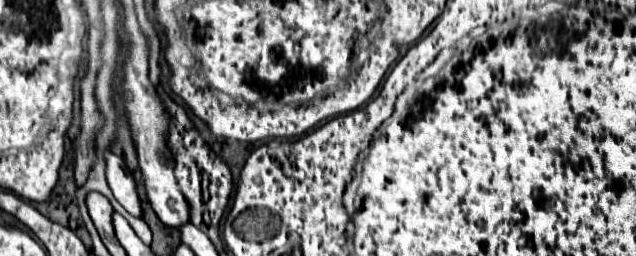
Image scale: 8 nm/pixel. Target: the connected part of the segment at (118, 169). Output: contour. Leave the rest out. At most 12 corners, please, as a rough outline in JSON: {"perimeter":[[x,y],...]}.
{"perimeter":[[107,152],[107,182],[129,214],[141,218],[141,200],[123,158]]}

